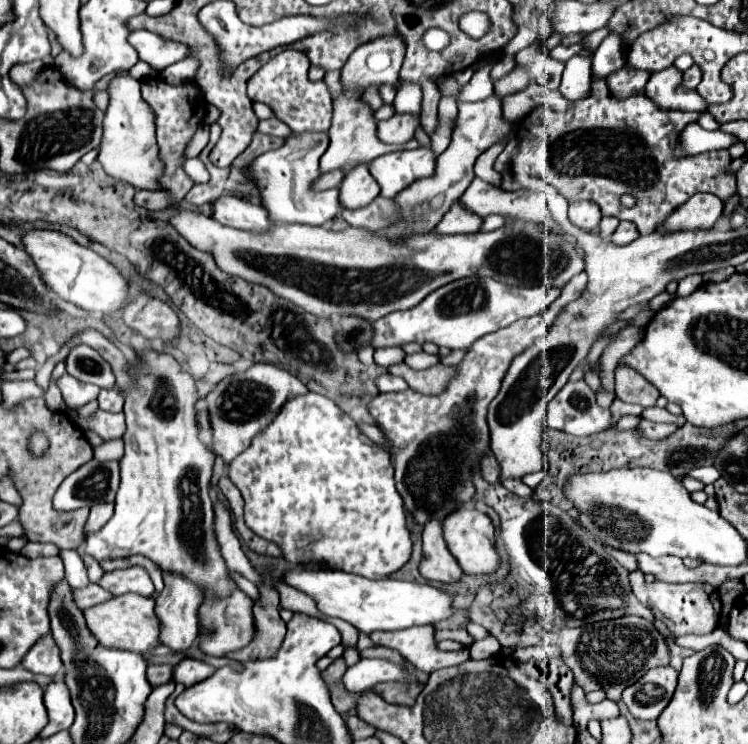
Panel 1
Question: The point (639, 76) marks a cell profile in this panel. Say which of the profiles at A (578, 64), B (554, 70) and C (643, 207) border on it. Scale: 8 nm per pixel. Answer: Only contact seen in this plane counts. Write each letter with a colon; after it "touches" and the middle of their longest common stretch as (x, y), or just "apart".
A: apart
B: apart
C: touches (621, 98)

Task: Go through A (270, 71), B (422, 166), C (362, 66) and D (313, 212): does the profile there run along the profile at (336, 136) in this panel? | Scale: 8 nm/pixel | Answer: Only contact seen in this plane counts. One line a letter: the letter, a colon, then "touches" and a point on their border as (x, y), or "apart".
A: touches (332, 116)
B: touches (384, 154)
C: touches (352, 89)
D: touches (324, 152)

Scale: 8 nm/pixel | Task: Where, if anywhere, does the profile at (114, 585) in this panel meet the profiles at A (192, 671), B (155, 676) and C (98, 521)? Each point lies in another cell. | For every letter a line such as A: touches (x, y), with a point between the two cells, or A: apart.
A: apart
B: apart
C: apart

